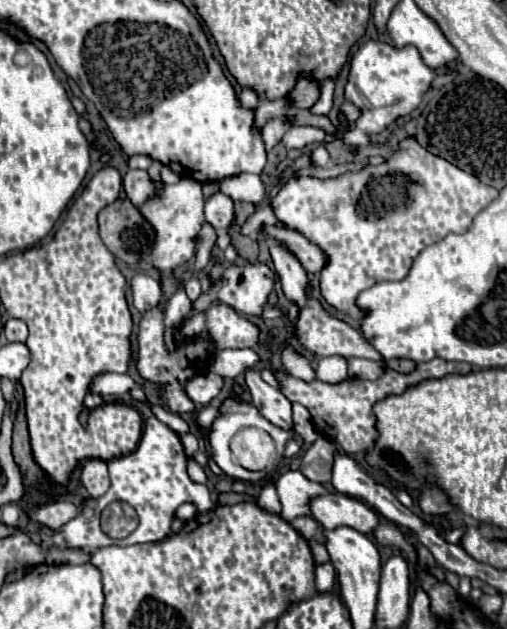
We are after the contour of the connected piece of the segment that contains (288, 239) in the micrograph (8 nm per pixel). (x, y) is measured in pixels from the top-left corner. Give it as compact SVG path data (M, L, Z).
M268 224L262 226L262 232L264 232L268 238L280 242L284 248L288 248L288 250L300 260L300 264L302 264L308 272L320 274L322 266L326 264L326 256L324 256L324 252L322 252L320 248L316 248L314 244L310 244L308 240L304 240L304 236L300 236L300 234L294 232L294 230L288 230L288 228L268 226Z

